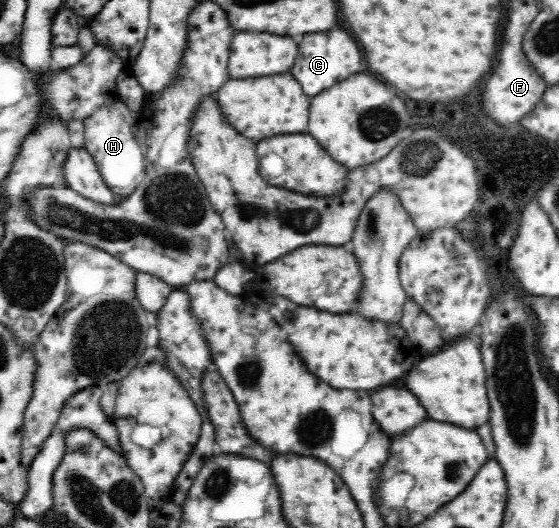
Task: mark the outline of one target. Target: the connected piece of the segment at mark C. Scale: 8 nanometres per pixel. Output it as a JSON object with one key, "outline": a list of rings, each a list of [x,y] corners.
{"outline":[[[332,29],[328,33],[308,33],[300,43],[300,53],[296,59],[296,65],[292,67],[292,73],[296,73],[296,79],[302,83],[304,93],[318,95],[324,89],[334,87],[338,81],[348,79],[352,73],[366,71],[368,63],[364,59],[364,53],[360,45],[340,29]]]}

